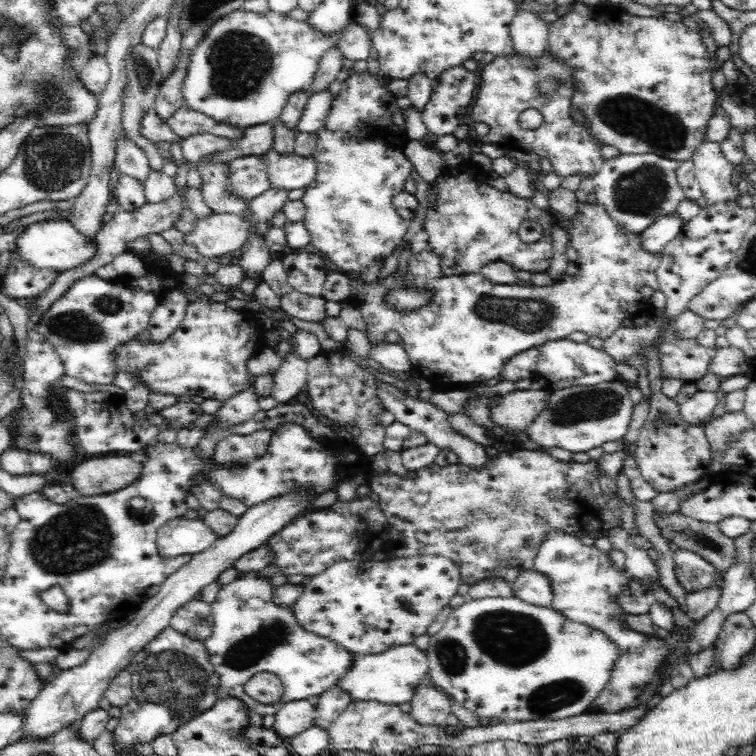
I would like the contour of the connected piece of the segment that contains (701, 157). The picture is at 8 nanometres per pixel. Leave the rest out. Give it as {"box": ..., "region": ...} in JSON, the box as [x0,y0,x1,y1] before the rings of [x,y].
{"box":[689,141,740,203],"region":[[[702,141],[689,159],[694,163],[695,180],[709,203],[726,199],[736,201],[740,197],[730,183],[736,166],[724,156],[721,143]]]}

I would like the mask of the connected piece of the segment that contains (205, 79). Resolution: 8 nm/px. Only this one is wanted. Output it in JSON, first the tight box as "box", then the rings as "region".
{"box":[180,7,340,129],"region":[[[242,7],[237,8],[236,10],[230,11],[228,14],[224,14],[224,17],[218,18],[218,21],[212,22],[212,26],[208,28],[208,31],[206,31],[203,34],[203,37],[191,48],[185,68],[185,75],[180,83],[182,100],[185,102],[185,105],[190,108],[190,110],[202,112],[202,114],[206,114],[208,118],[212,118],[212,120],[216,120],[216,122],[223,122],[224,124],[234,126],[234,128],[245,129],[259,125],[260,123],[264,124],[270,121],[274,122],[279,117],[279,114],[283,111],[286,101],[288,98],[290,98],[290,96],[292,96],[292,94],[296,94],[296,92],[306,92],[309,94],[312,91],[312,86],[320,59],[323,57],[326,50],[330,48],[330,46],[336,45],[337,36],[339,34],[340,32],[335,33],[332,38],[325,38],[325,36],[322,36],[321,34],[318,34],[310,29],[308,24],[304,21],[297,22],[287,18],[283,14],[270,10],[267,13],[260,14],[248,12]]]}

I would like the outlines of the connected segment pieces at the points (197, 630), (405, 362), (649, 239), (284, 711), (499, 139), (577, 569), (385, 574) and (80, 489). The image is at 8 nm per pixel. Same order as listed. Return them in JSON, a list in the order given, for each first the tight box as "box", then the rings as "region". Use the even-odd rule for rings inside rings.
[{"box":[170,599,213,642],"region":[[[194,599],[179,608],[170,620],[170,626],[180,634],[200,642],[205,641],[213,629],[212,605]]]},{"box":[369,341,413,373],"region":[[[382,341],[371,344],[369,356],[387,372],[408,373],[413,370],[410,356],[400,343]]]},{"box":[642,214,685,252],"region":[[[677,214],[658,216],[646,230],[642,230],[642,247],[648,252],[661,252],[662,248],[680,234],[685,222]]]},{"box":[272,700,315,741],"region":[[[308,700],[288,702],[274,714],[272,730],[280,739],[288,741],[313,726],[315,706]]]},{"box":[470,53,603,178],"region":[[[515,53],[510,58],[496,57],[494,61],[487,64],[482,71],[482,81],[477,88],[478,97],[470,112],[472,121],[480,126],[482,142],[486,144],[501,145],[510,152],[525,154],[526,152],[536,152],[538,156],[546,156],[552,163],[552,169],[561,177],[569,174],[578,174],[580,178],[588,175],[594,176],[600,170],[603,160],[598,154],[597,148],[600,146],[597,140],[593,140],[583,124],[574,123],[571,116],[571,94],[572,75],[571,70],[561,60],[549,53],[545,53],[542,58],[522,58]],[[526,108],[536,108],[544,118],[542,124],[536,129],[522,129],[518,124],[518,114]]]},{"box":[534,532,670,714],"region":[[[552,532],[542,544],[540,544],[540,552],[536,554],[536,560],[534,562],[535,571],[543,574],[550,583],[551,586],[551,593],[553,594],[551,600],[551,607],[559,612],[560,614],[564,615],[568,620],[572,622],[579,622],[584,623],[586,626],[592,627],[594,630],[599,630],[607,635],[607,637],[614,643],[614,646],[617,646],[617,660],[614,661],[612,670],[610,671],[610,678],[605,682],[603,689],[600,691],[599,696],[594,699],[594,702],[588,706],[588,713],[597,713],[597,714],[613,714],[613,713],[620,713],[626,711],[627,709],[635,708],[639,705],[647,705],[655,696],[661,695],[660,692],[660,685],[656,685],[656,682],[660,680],[660,674],[662,674],[662,664],[664,664],[666,657],[670,652],[670,641],[666,642],[659,636],[650,637],[649,635],[642,634],[640,631],[632,630],[626,623],[624,623],[624,616],[626,616],[627,612],[624,611],[624,607],[618,603],[618,596],[628,588],[631,584],[630,580],[628,580],[628,576],[619,571],[616,568],[616,565],[612,563],[612,559],[608,557],[608,555],[600,553],[596,547],[589,547],[582,543],[581,539],[572,536],[571,534],[562,534],[561,532]]]},{"box":[290,556,459,655],"region":[[[416,556],[414,558],[356,559],[336,562],[310,581],[295,598],[290,608],[295,623],[302,629],[343,646],[348,652],[375,655],[386,649],[410,644],[420,634],[425,634],[431,622],[448,605],[459,585],[458,569],[447,558]]]},{"box":[71,454,142,496],"region":[[[110,454],[104,457],[89,457],[71,468],[71,478],[75,494],[80,496],[98,496],[110,494],[130,486],[141,475],[142,463],[130,457],[130,454]]]}]

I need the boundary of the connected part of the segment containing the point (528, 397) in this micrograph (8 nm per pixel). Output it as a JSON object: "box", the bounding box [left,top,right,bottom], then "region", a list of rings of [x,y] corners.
{"box":[490,388,550,434],"region":[[[545,388],[538,390],[516,390],[504,394],[502,398],[492,402],[490,416],[500,426],[512,434],[516,430],[525,432],[525,428],[536,418],[540,411],[546,409],[550,391]]]}

